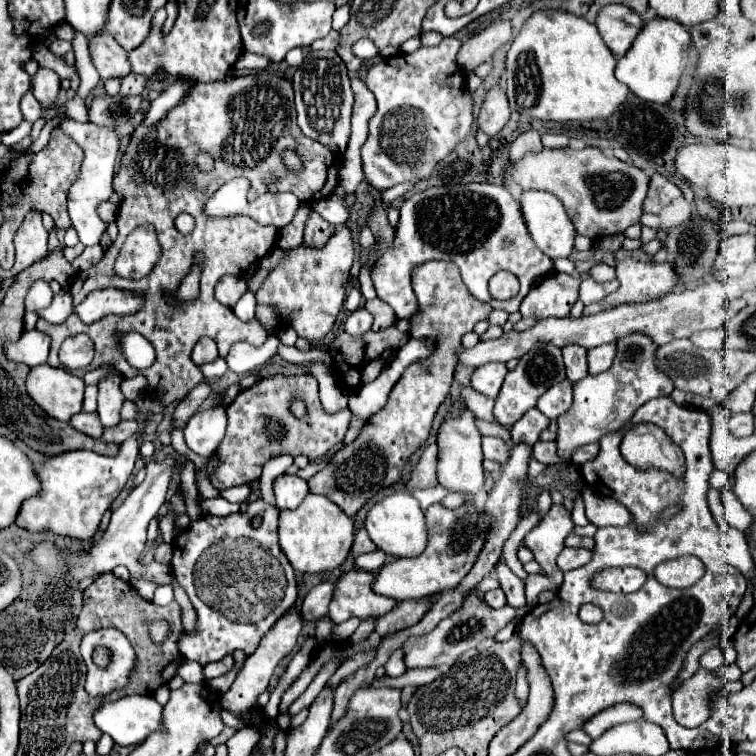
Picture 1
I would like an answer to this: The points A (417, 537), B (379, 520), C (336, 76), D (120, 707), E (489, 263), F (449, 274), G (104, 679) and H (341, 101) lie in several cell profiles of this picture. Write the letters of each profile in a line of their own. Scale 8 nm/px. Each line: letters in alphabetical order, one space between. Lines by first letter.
A B
C H
D
E
F
G

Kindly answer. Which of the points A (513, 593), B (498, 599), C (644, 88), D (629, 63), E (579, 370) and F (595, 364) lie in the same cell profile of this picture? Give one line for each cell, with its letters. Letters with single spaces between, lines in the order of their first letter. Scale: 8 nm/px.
A
B
C D
E
F

